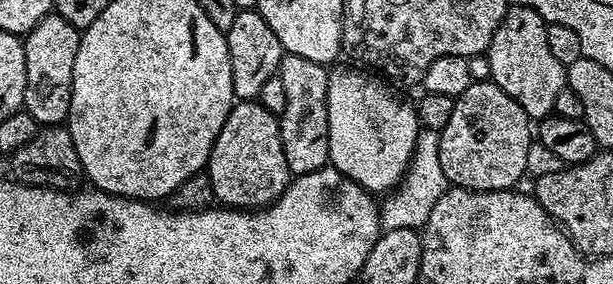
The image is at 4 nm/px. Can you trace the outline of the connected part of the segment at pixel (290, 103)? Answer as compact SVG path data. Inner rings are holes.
M286 53L278 65L278 78L284 83L284 111L280 114L278 129L282 133L284 159L288 159L291 174L311 173L327 168L330 159L328 139L328 79L327 66L321 61L304 59L295 53Z

